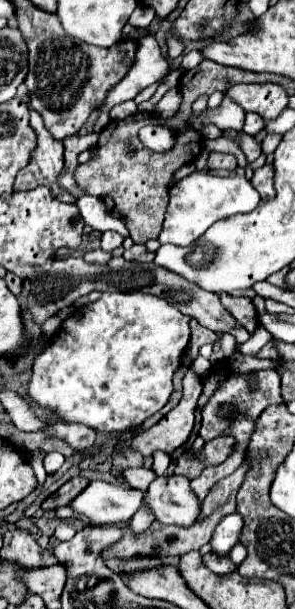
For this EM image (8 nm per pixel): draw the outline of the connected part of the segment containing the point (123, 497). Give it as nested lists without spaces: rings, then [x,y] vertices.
[[[91,481],[89,487],[75,497],[71,509],[87,515],[97,525],[123,525],[141,507],[143,491],[105,481]]]

